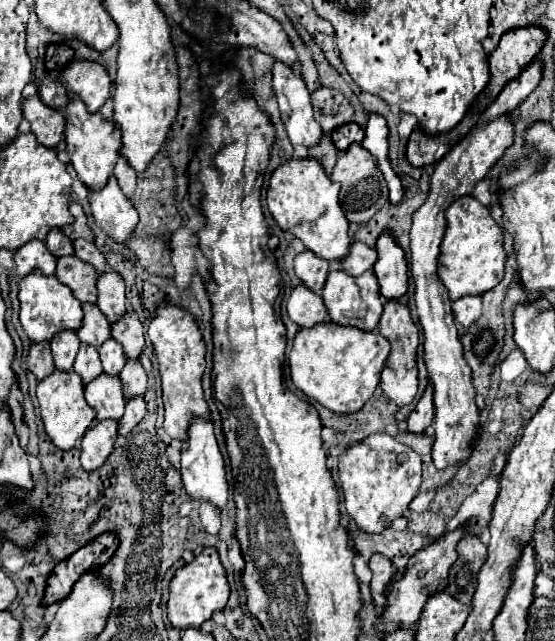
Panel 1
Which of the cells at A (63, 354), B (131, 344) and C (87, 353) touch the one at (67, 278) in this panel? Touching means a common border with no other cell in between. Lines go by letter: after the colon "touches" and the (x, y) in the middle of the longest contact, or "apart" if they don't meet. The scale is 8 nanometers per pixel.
A: apart
B: apart
C: apart

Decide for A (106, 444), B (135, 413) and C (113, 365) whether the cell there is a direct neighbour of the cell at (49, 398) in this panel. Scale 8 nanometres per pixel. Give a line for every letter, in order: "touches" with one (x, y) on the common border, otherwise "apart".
A: touches (84, 432)
B: apart
C: apart

